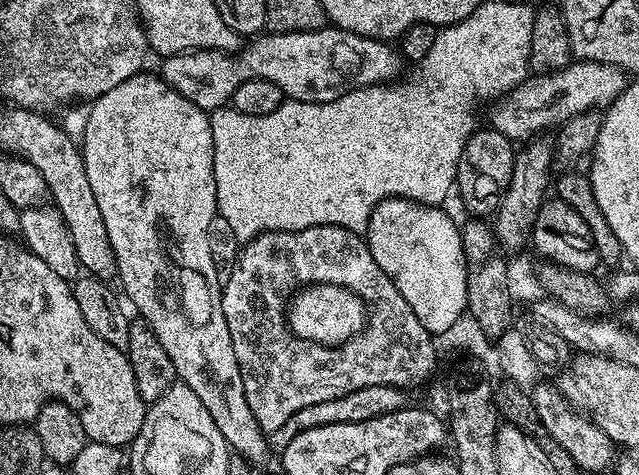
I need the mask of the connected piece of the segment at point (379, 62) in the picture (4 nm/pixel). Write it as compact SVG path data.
M330 24L313 32L268 33L248 42L234 52L193 50L166 55L161 77L185 100L210 112L226 107L245 80L270 80L293 102L332 102L366 86L394 83L400 77L399 69L405 66L390 41L357 36Z

